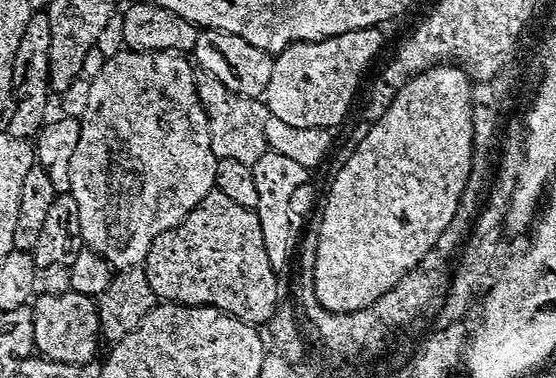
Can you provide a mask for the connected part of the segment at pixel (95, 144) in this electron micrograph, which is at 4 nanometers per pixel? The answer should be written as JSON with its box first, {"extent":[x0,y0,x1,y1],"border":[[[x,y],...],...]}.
{"extent":[69,51,219,271],"border":[[[129,51],[125,55],[126,57],[118,59],[114,69],[107,70],[97,82],[93,81],[89,86],[89,109],[84,117],[80,118],[79,143],[75,147],[75,155],[71,157],[69,174],[71,177],[69,192],[73,194],[75,203],[79,203],[79,227],[84,248],[97,253],[106,265],[117,271],[140,266],[144,262],[147,251],[151,251],[151,243],[155,243],[155,239],[163,235],[163,231],[177,226],[207,194],[214,192],[215,171],[219,160],[211,151],[209,120],[201,100],[197,97],[198,74],[194,66],[192,64],[189,66],[184,56],[174,55],[172,52],[158,52],[154,55]]]}

